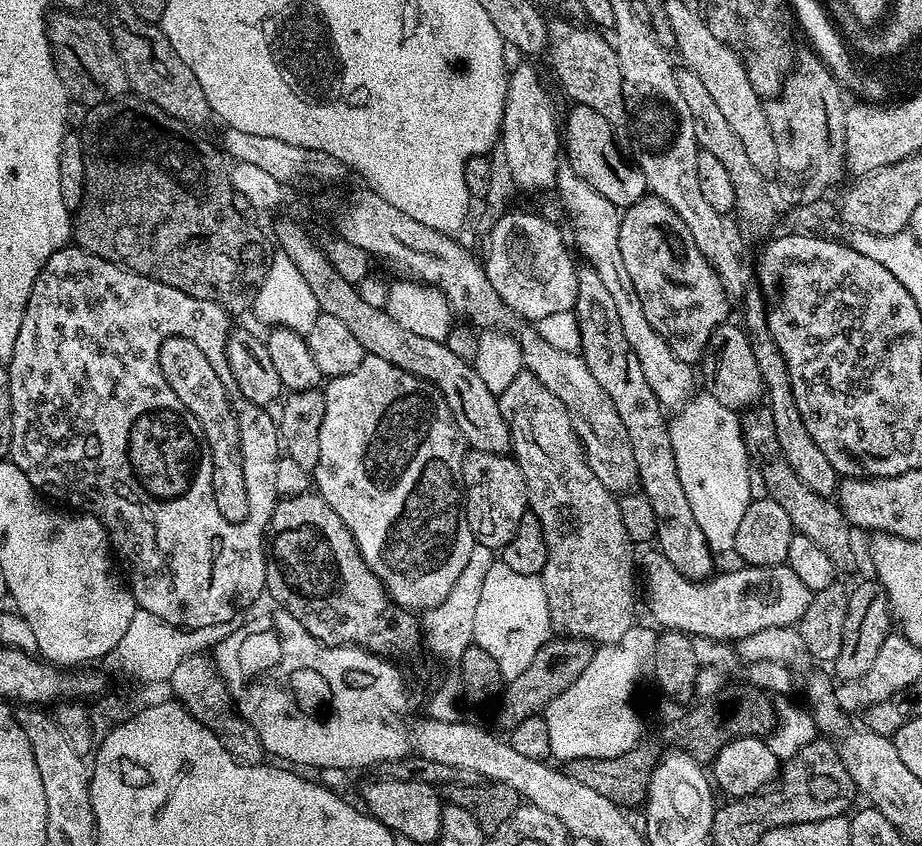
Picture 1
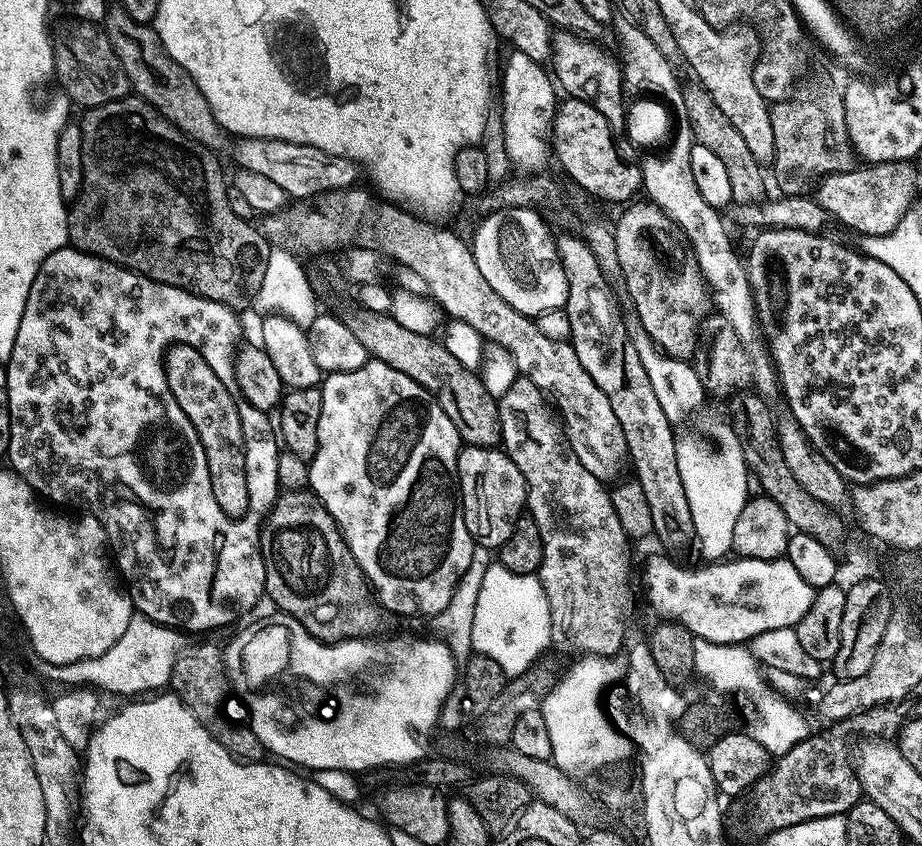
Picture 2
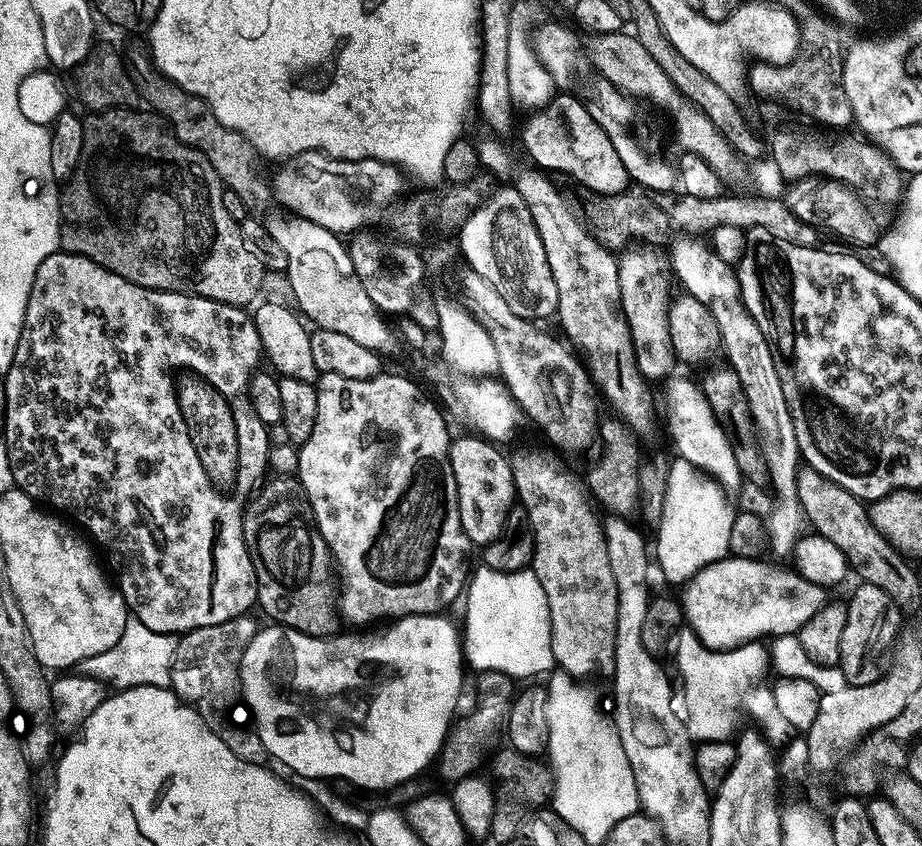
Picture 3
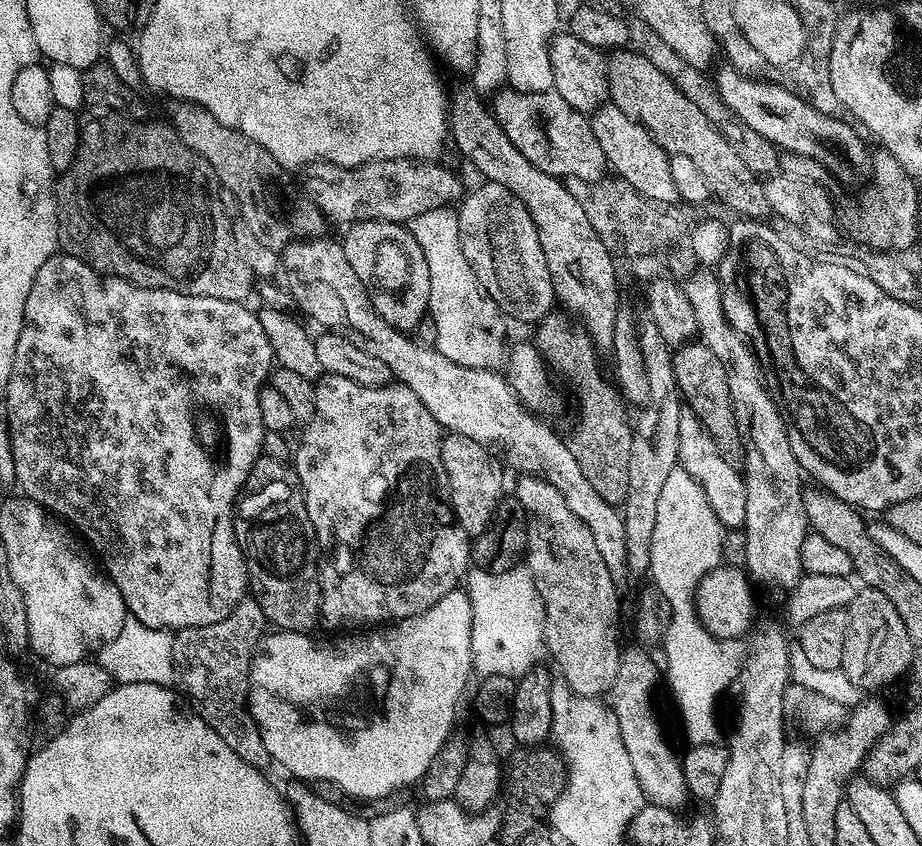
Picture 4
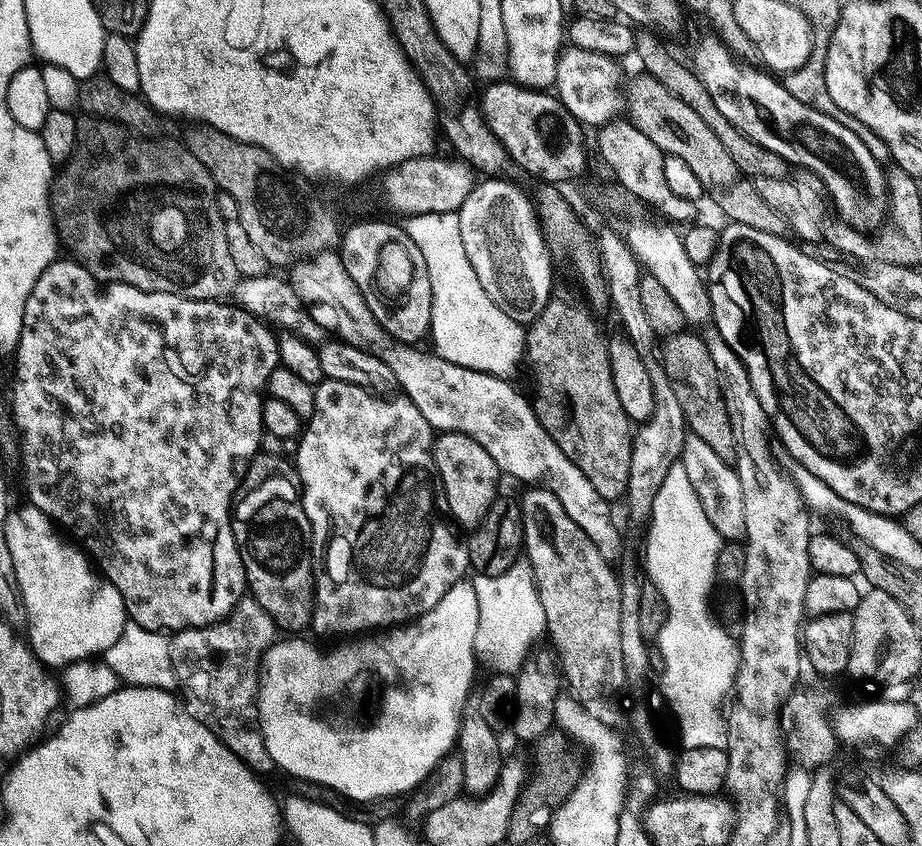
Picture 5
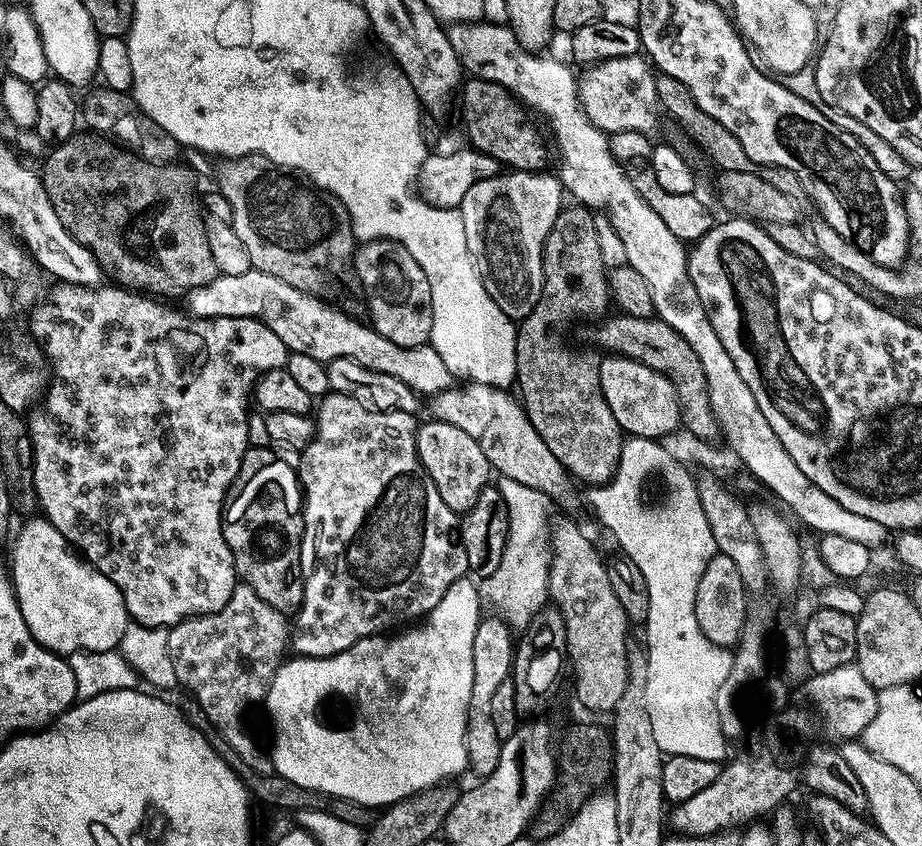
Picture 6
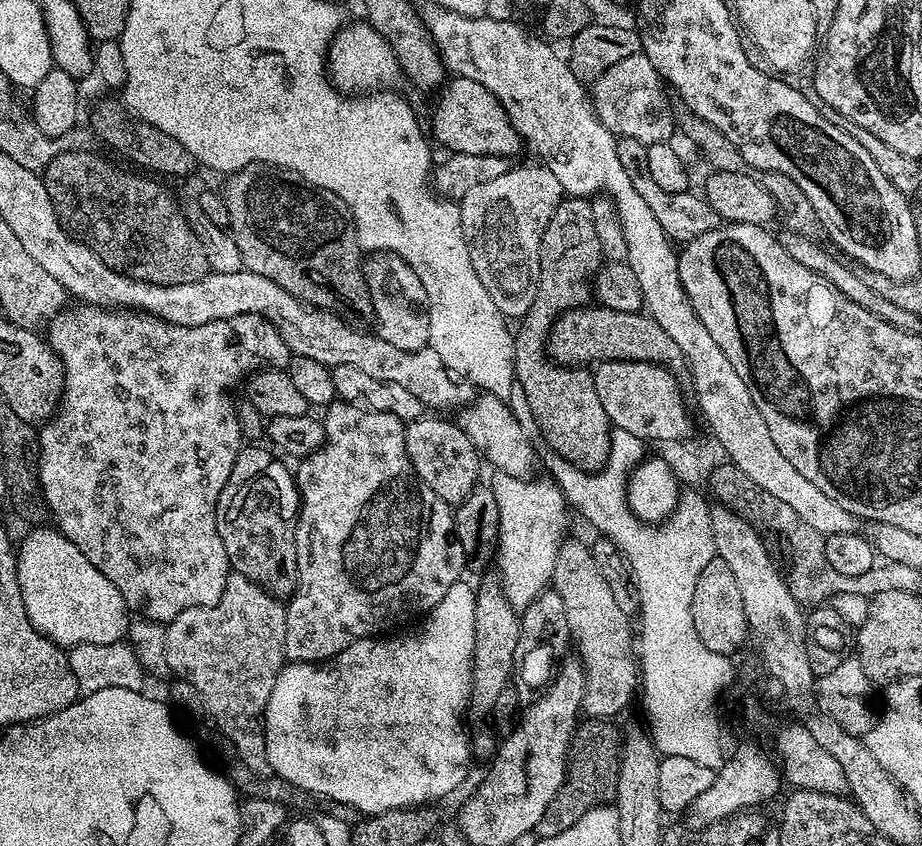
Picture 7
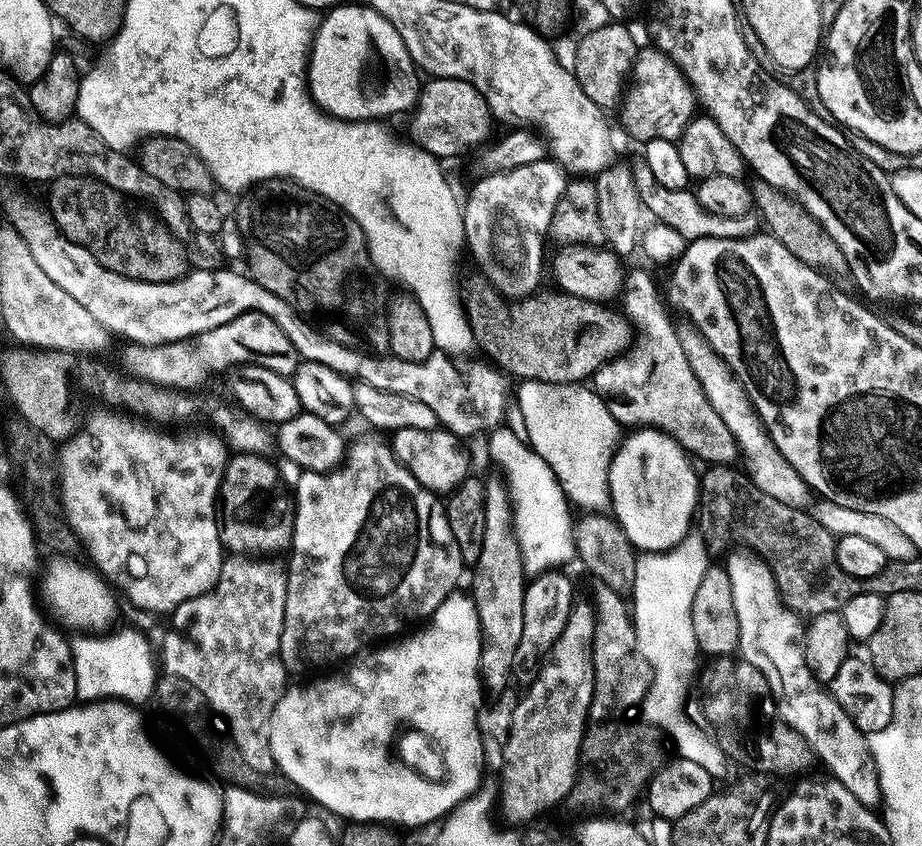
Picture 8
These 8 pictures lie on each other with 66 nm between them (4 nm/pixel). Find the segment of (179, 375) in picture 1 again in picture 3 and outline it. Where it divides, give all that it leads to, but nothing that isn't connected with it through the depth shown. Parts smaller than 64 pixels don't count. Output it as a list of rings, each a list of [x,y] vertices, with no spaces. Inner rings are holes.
[[[195,374],[184,375],[186,376],[181,380],[179,377],[175,381],[176,401],[188,427],[190,438],[194,442],[198,462],[202,462],[202,470],[206,470],[206,478],[210,478],[214,487],[221,490],[231,489],[238,474],[238,437],[231,406],[203,377]]]

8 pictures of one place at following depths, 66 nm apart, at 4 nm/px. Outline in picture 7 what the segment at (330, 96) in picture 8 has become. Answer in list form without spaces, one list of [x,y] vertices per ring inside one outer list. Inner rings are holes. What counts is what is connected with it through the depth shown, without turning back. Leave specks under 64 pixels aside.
[[[369,22],[350,24],[341,27],[328,47],[328,74],[333,85],[344,94],[375,94],[395,89],[395,84],[402,80],[402,71],[390,41]]]

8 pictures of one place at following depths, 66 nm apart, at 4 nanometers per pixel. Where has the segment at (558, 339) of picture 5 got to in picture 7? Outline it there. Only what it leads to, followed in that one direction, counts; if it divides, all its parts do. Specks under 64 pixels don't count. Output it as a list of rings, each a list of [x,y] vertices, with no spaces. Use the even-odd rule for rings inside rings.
[[[568,196],[550,214],[546,230],[540,243],[540,273],[538,274],[538,294],[530,310],[522,317],[524,324],[514,332],[512,363],[514,378],[522,384],[526,392],[526,402],[532,411],[535,427],[540,427],[544,440],[556,451],[557,457],[569,460],[577,468],[587,473],[595,473],[607,462],[611,450],[612,423],[606,410],[602,410],[602,398],[598,398],[595,375],[584,366],[557,366],[546,355],[546,337],[556,317],[571,308],[585,307],[594,296],[594,277],[602,267],[603,248],[599,244],[598,233],[594,230],[592,200],[582,196]]]

